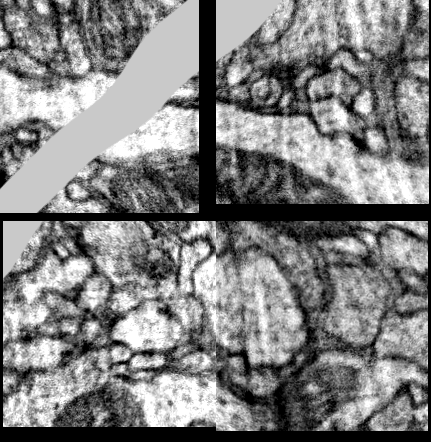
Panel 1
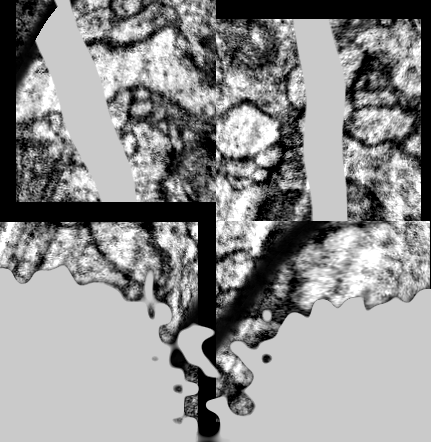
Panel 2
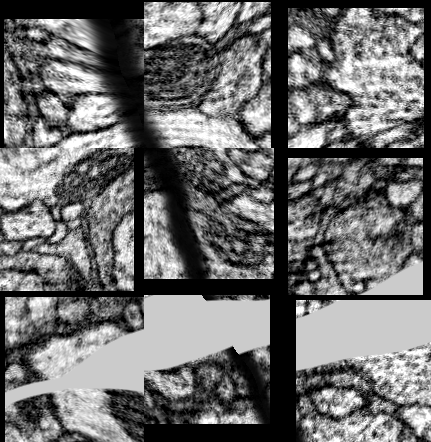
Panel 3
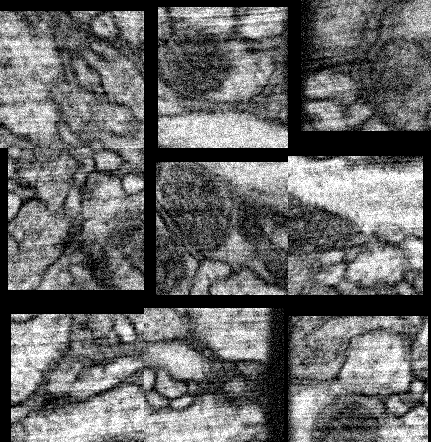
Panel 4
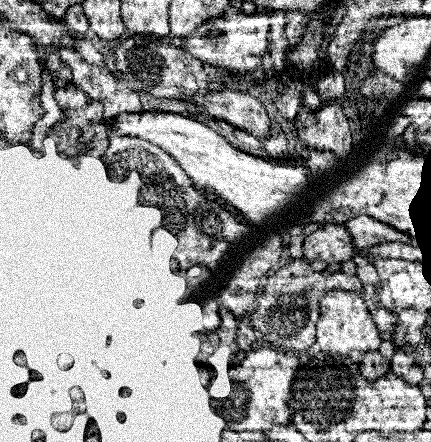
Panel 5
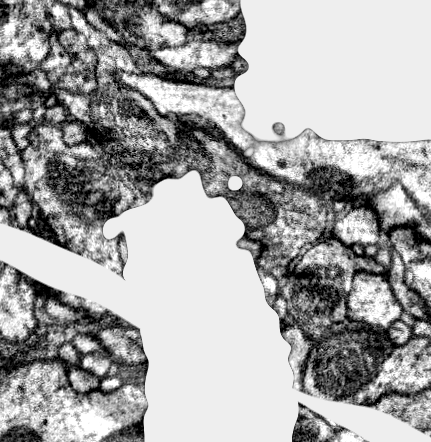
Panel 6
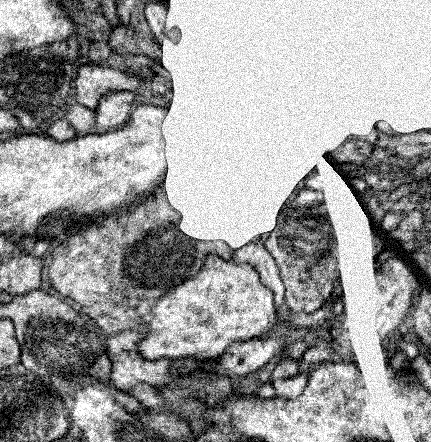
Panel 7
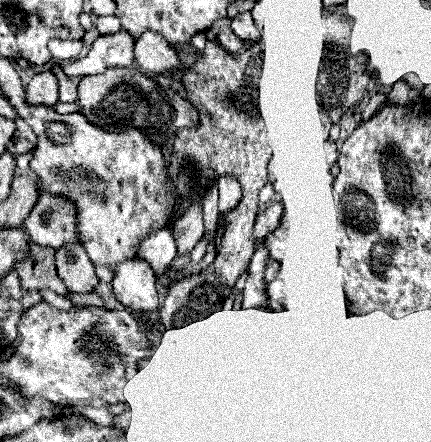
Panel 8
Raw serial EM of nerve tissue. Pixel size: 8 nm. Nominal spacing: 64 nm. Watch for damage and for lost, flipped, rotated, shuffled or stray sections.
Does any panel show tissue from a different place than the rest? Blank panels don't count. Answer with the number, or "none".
8

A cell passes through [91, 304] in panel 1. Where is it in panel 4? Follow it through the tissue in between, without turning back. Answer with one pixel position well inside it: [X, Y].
[123, 327]

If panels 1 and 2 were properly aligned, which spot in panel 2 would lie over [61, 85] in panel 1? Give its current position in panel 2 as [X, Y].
[101, 47]

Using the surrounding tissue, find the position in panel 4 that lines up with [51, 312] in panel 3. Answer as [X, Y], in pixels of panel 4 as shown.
[347, 362]

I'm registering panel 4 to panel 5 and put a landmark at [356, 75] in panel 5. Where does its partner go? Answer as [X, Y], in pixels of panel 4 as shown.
[359, 47]

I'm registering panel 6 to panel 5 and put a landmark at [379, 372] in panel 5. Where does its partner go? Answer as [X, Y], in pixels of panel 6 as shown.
[404, 337]

